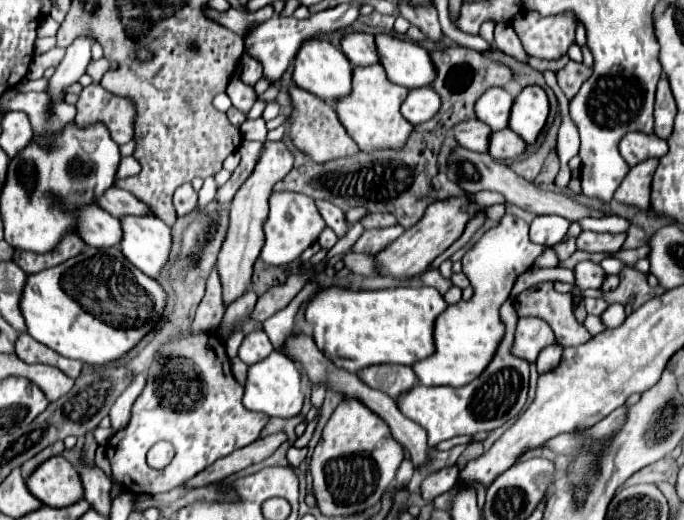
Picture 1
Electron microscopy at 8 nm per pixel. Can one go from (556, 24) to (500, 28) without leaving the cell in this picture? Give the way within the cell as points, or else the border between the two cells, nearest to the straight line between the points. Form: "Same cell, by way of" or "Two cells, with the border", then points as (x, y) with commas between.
Two cells, with the border (510, 22), (528, 55)

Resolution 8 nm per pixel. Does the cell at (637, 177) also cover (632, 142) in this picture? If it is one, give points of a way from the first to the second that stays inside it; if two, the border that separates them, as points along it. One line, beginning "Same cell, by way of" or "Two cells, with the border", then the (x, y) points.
Two cells, with the border (630, 167), (634, 167), (635, 165), (638, 165), (639, 163), (646, 161), (647, 159), (657, 158), (658, 160)

